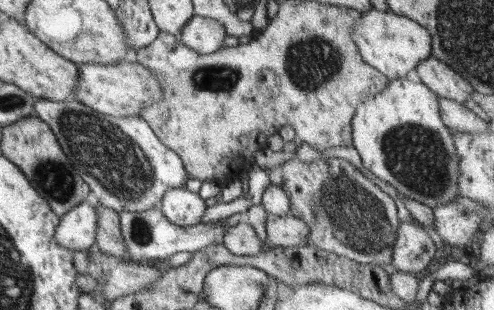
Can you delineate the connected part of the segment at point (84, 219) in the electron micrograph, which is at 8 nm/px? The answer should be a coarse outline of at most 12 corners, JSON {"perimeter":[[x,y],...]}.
{"perimeter":[[88,202],[61,216],[56,242],[90,250],[96,242],[97,208]]}

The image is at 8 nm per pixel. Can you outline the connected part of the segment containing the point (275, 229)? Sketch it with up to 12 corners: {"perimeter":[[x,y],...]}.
{"perimeter":[[264,212],[271,246],[307,244],[309,226],[292,214]]}

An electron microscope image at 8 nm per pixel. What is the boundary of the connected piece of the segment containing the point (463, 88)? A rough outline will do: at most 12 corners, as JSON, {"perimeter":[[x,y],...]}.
{"perimeter":[[435,57],[418,63],[434,94],[463,103],[475,88]]}

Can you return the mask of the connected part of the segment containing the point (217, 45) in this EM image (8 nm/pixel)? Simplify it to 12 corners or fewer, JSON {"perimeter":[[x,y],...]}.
{"perimeter":[[193,15],[176,39],[197,54],[222,49],[220,21]]}

